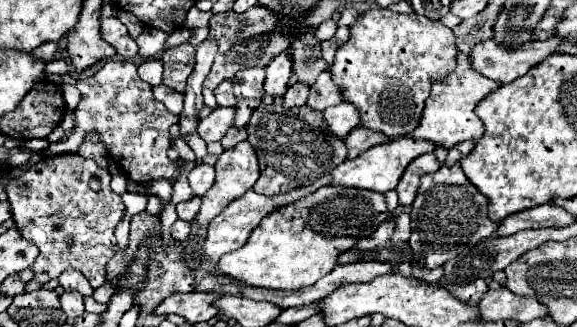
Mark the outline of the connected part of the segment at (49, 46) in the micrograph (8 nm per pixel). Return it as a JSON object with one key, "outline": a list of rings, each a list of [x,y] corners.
{"outline":[[[47,42],[36,48],[32,54],[38,59],[42,59],[45,62],[48,62],[52,59],[59,58],[61,55],[64,58],[68,57],[66,50],[58,50],[58,43]]]}

